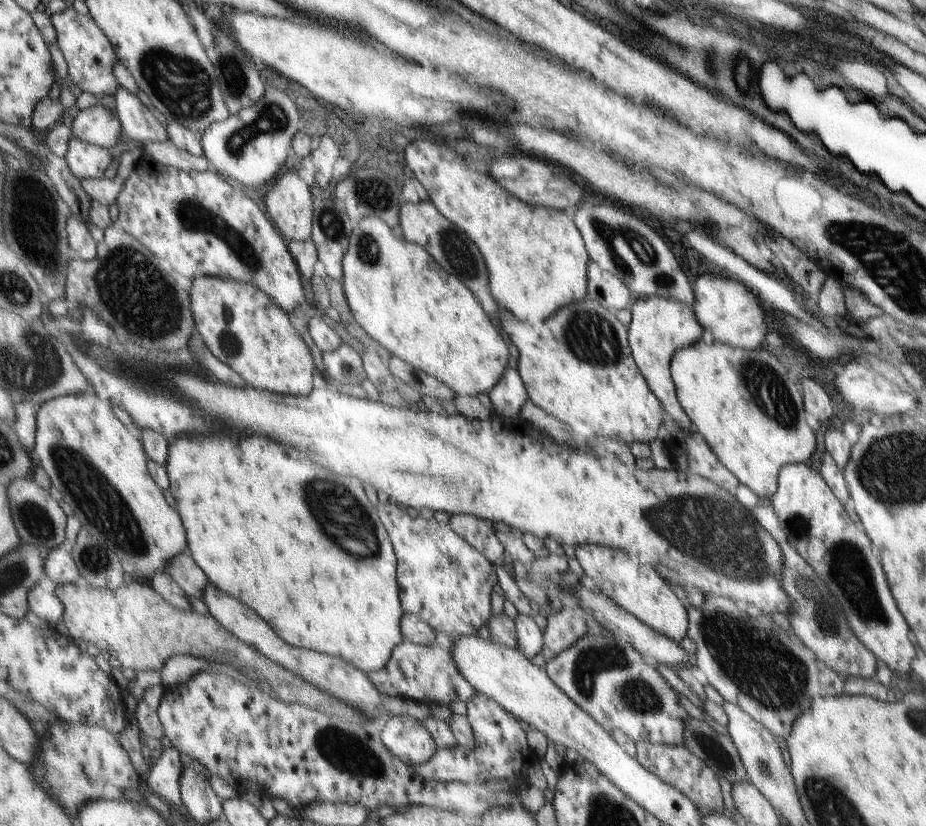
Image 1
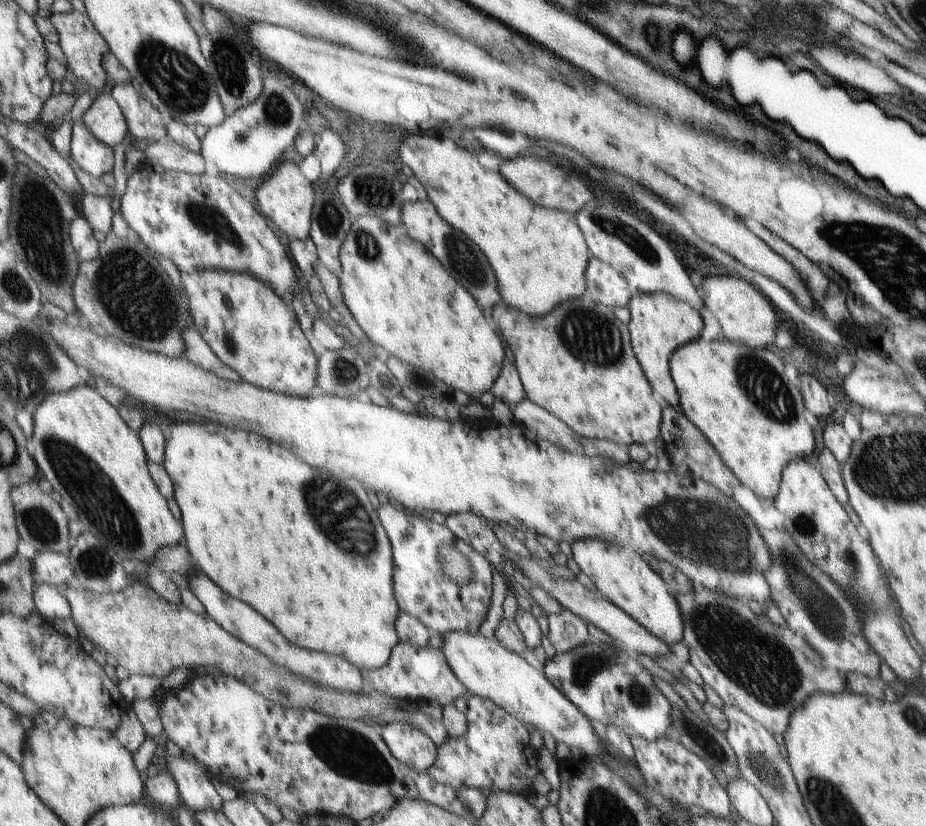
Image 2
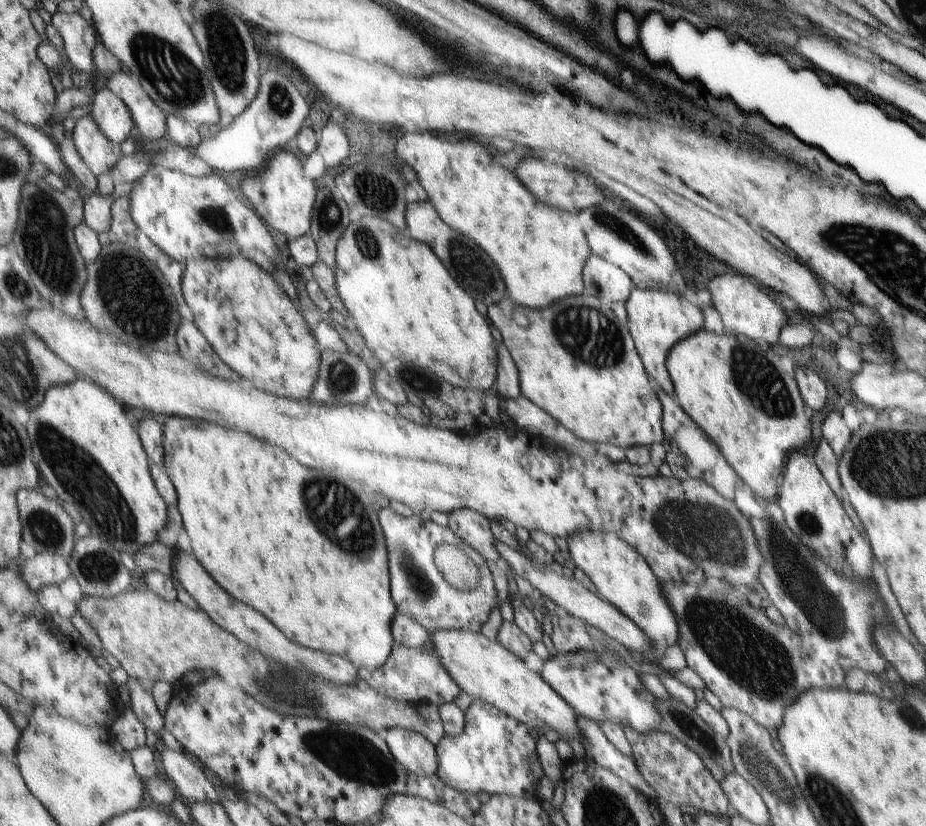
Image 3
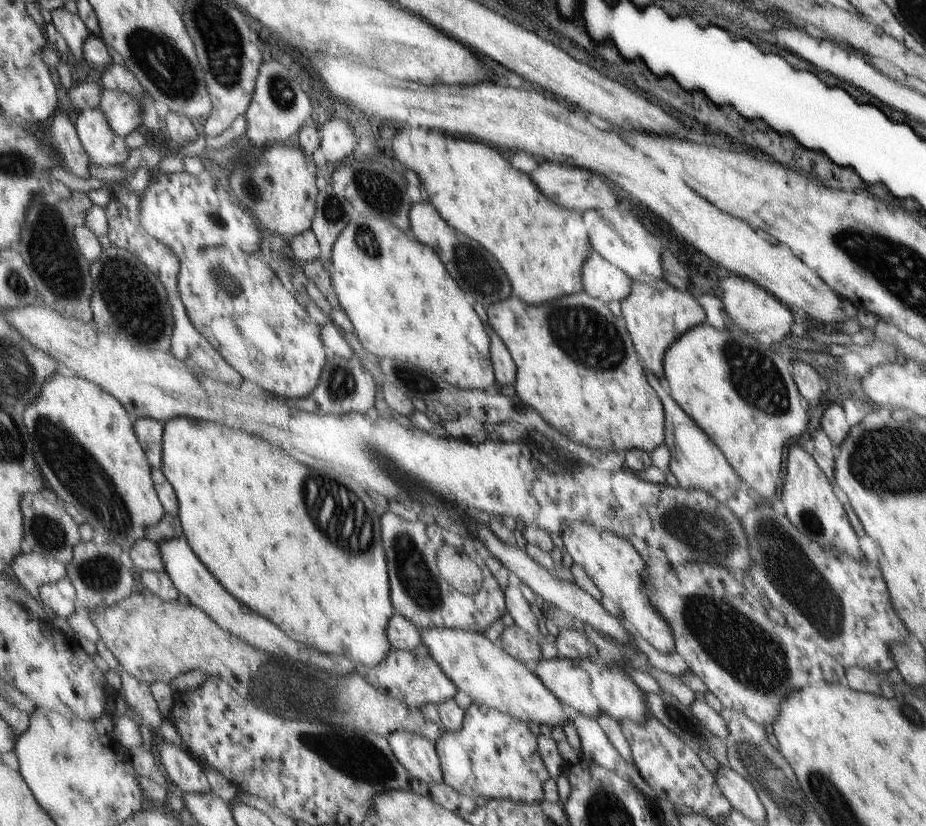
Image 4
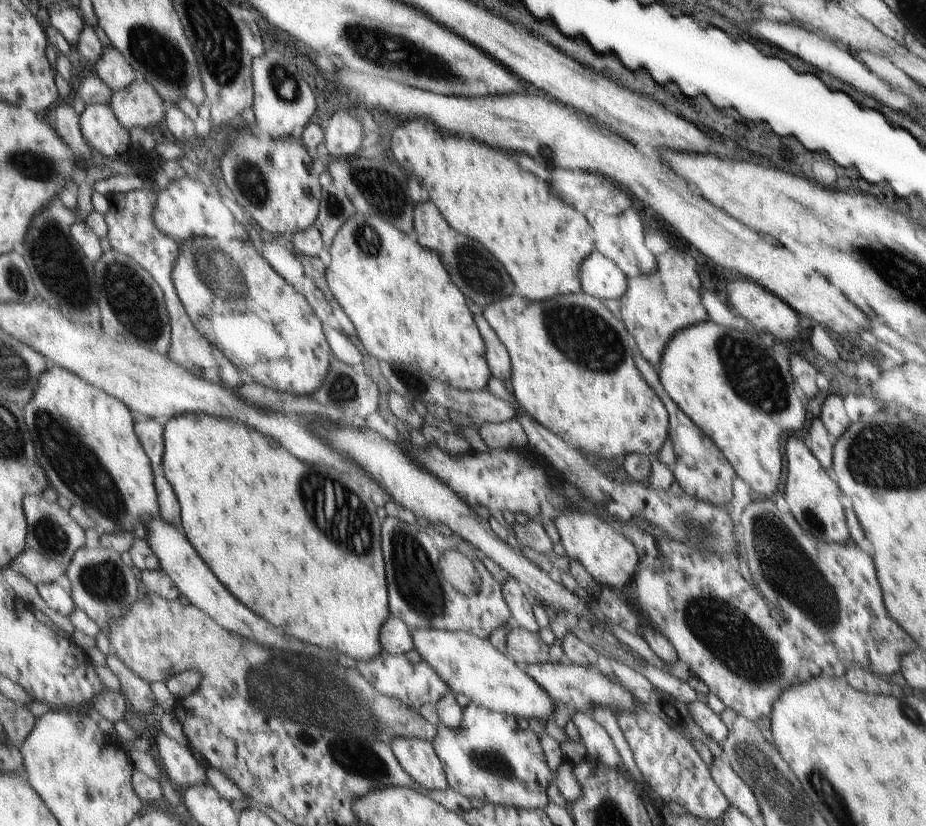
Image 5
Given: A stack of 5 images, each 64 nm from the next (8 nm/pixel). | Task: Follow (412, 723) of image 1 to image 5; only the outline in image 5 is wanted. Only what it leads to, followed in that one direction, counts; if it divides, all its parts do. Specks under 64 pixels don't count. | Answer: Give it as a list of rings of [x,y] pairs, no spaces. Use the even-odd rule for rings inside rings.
[[[393,738],[392,753],[405,774],[425,790],[444,790],[448,786],[443,764],[432,743],[418,738]]]

